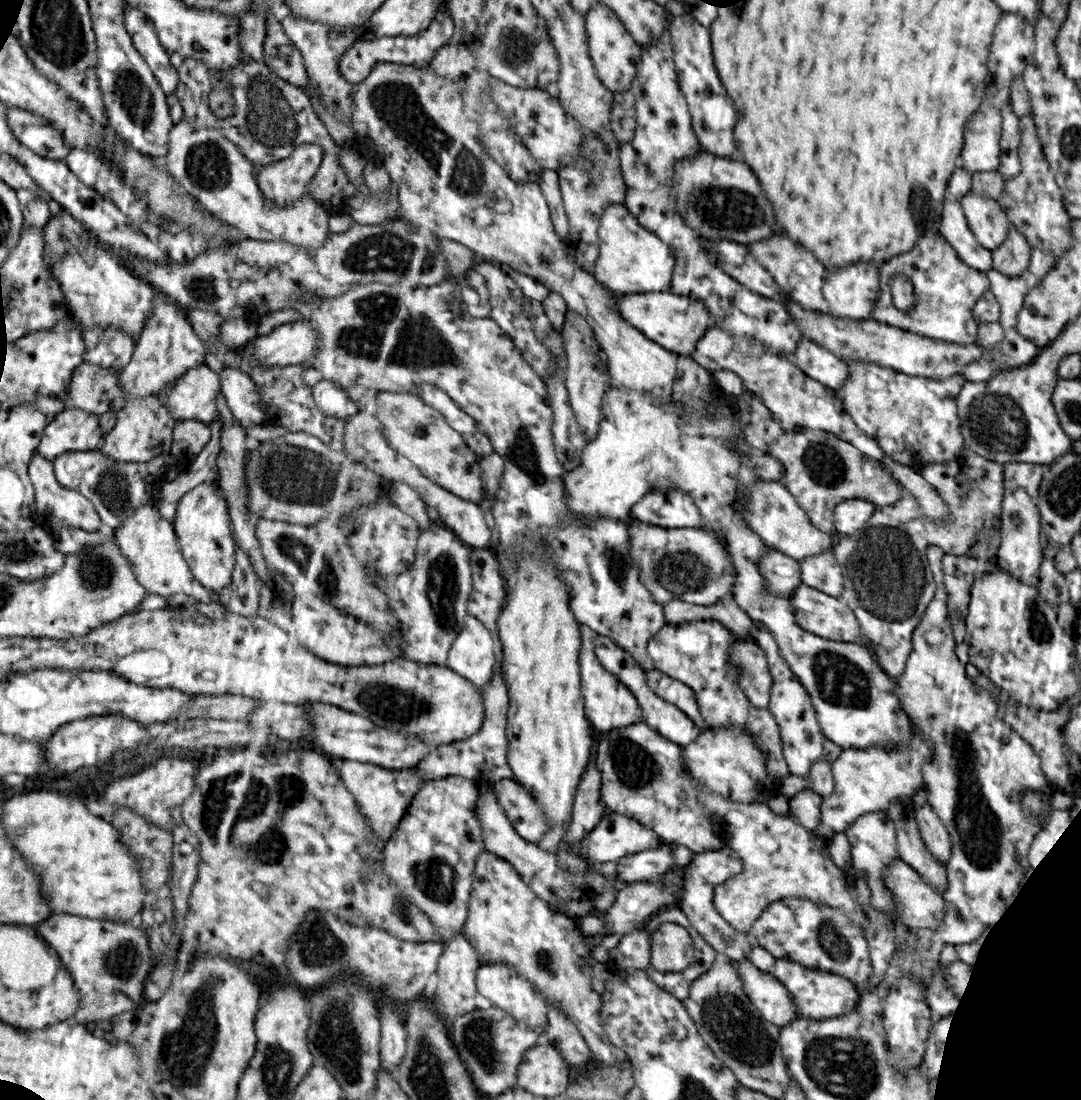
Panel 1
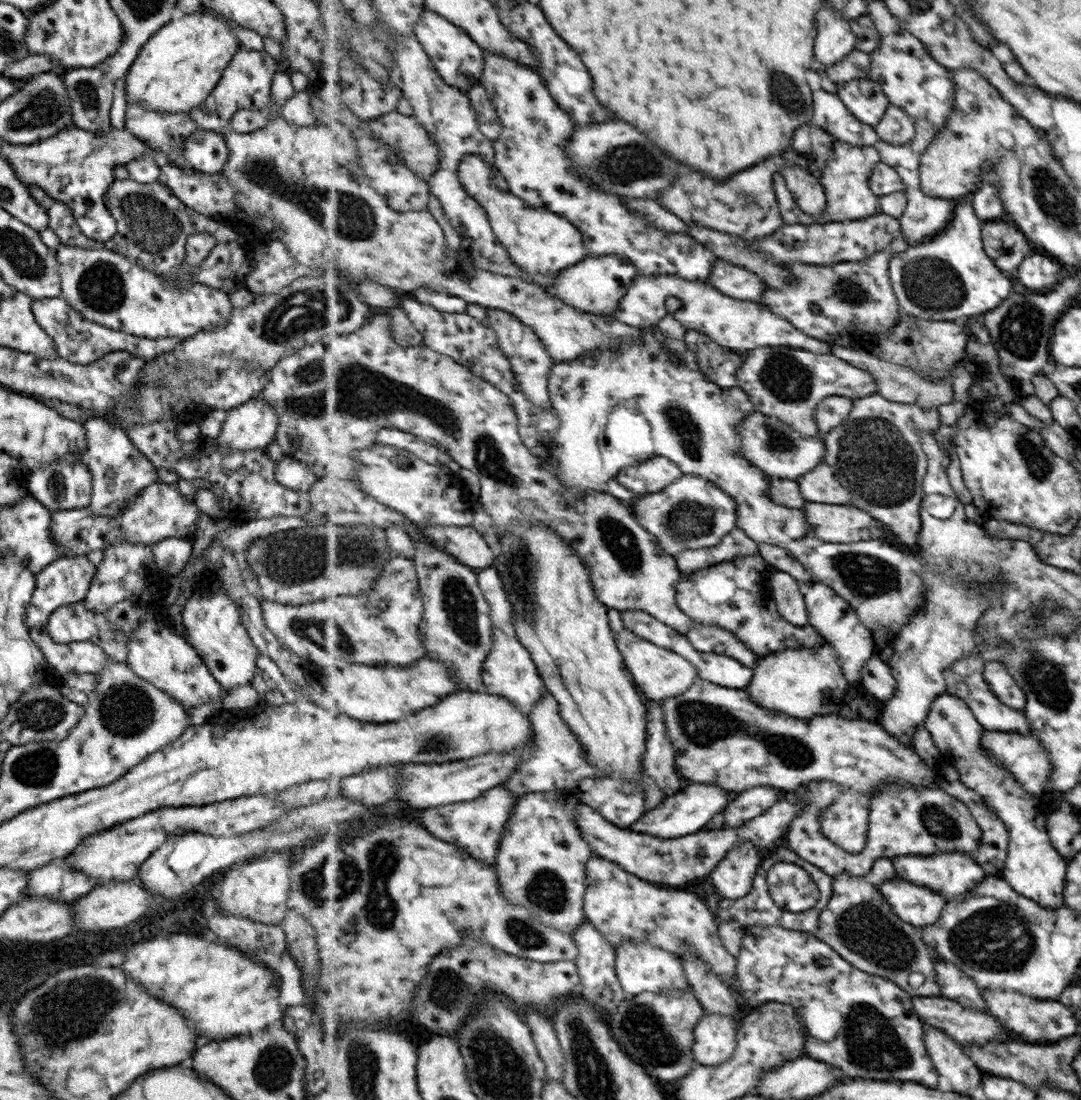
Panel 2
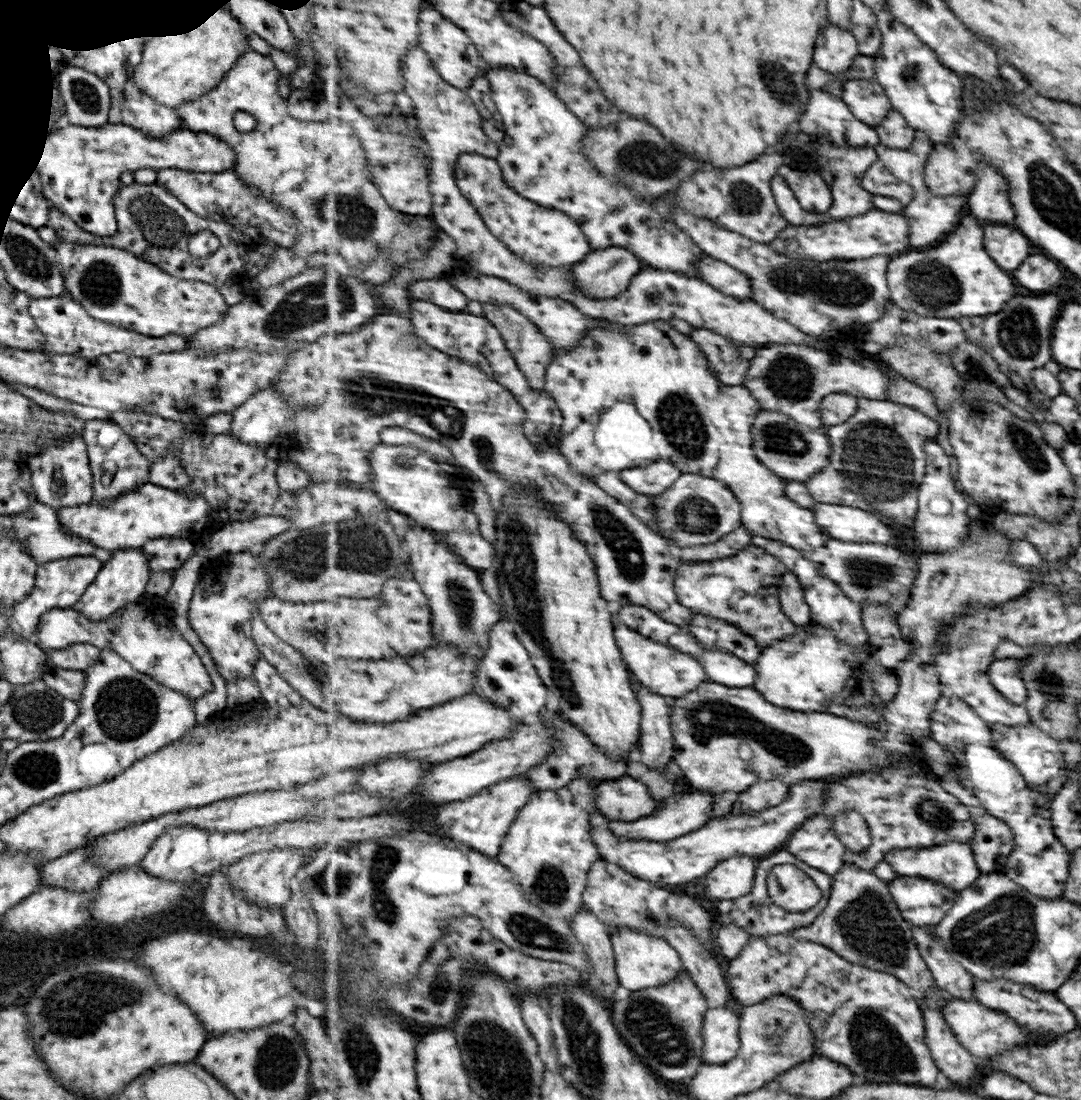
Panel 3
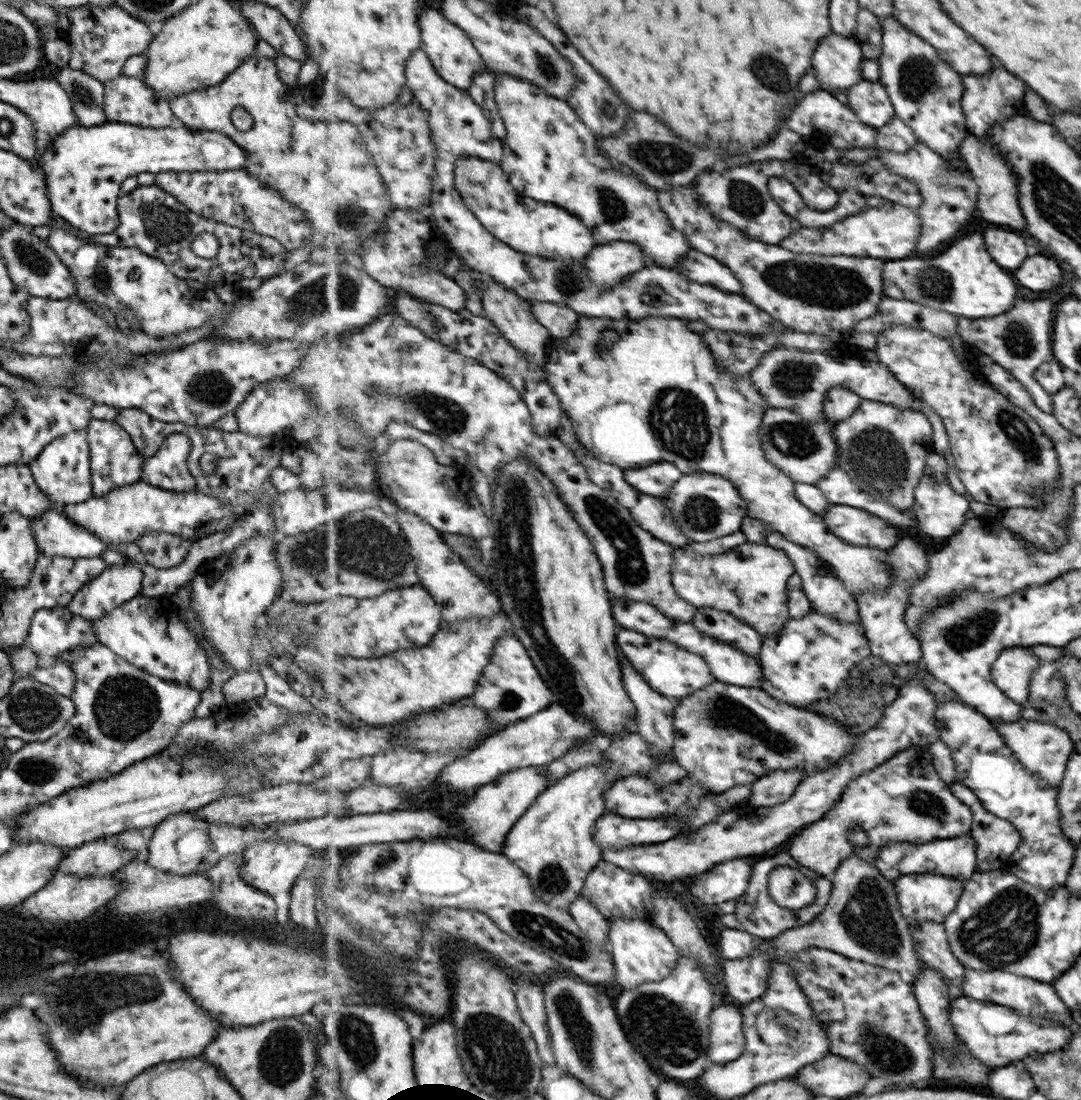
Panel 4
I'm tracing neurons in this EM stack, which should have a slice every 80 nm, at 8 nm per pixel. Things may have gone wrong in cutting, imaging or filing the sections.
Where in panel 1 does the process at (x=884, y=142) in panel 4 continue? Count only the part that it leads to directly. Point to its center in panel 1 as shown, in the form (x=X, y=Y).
(x=1013, y=257)

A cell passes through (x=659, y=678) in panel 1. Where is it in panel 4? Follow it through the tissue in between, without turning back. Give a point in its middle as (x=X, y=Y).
(x=724, y=626)

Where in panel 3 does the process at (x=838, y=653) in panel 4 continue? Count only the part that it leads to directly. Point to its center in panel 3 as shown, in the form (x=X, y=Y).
(x=809, y=670)

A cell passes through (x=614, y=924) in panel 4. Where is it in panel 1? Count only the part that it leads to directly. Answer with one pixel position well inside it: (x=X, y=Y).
(x=504, y=988)

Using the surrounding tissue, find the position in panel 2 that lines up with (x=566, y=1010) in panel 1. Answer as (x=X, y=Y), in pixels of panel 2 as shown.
(x=710, y=978)

